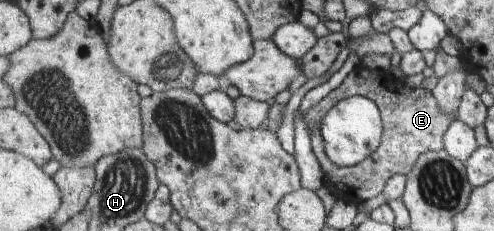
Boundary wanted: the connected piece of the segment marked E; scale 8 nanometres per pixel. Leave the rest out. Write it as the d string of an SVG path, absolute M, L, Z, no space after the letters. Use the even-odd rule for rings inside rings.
M361 64L359 68L356 67L356 71L349 73L346 80L337 88L309 108L303 118L306 125L310 125L313 150L324 172L325 186L331 189L336 198L359 205L360 202L371 198L372 194L383 194L384 186L387 186L390 178L410 174L418 158L423 157L425 153L442 151L444 134L447 134L448 128L457 117L448 114L440 107L439 100L432 91L420 87L408 88L403 79L394 78L392 72L384 69L370 70ZM355 93L372 98L380 106L381 114L384 114L384 142L380 144L380 149L376 150L375 154L366 158L361 164L342 168L332 164L326 154L321 124L326 114L331 112L338 102Z

